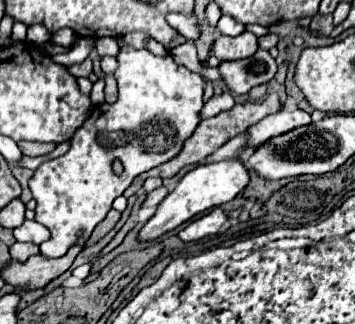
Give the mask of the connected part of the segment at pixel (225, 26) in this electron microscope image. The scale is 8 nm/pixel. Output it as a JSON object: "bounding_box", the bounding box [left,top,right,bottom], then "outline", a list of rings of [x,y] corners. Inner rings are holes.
{"bounding_box":[216,16,246,36],"outline":[[[222,16],[216,28],[220,30],[220,34],[226,34],[226,36],[238,36],[246,30],[246,26],[240,24],[240,22],[234,22],[232,16]]]}

